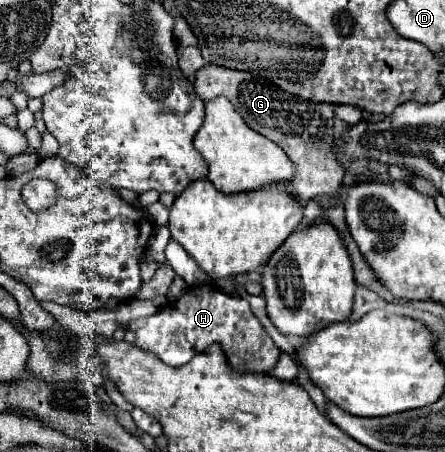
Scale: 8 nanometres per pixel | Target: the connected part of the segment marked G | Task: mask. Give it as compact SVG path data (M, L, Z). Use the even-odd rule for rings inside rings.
M207 63L203 69L199 69L193 85L195 85L195 93L203 101L211 101L219 95L227 97L233 103L235 111L243 117L243 121L251 129L271 139L287 153L287 157L297 165L295 187L299 189L303 199L319 199L321 195L339 193L339 187L345 181L345 165L339 161L339 155L333 149L333 143L335 143L333 105L303 101L301 97L295 97L279 89L275 83L271 83L265 77L247 73L247 71L227 69L213 63ZM311 141L313 141L313 147L311 147Z

